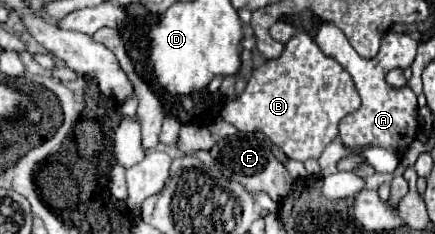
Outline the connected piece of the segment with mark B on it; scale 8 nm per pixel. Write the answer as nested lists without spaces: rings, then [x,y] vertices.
[[[297,34],[293,36],[281,54],[281,58],[265,62],[263,66],[253,70],[251,80],[247,82],[245,92],[235,98],[233,102],[227,102],[221,116],[225,122],[233,124],[237,130],[243,132],[263,132],[271,138],[275,146],[279,146],[289,158],[305,162],[307,158],[319,158],[325,146],[339,134],[339,118],[355,112],[361,104],[359,92],[351,80],[351,76],[329,56],[325,56],[315,40],[309,34]]]

